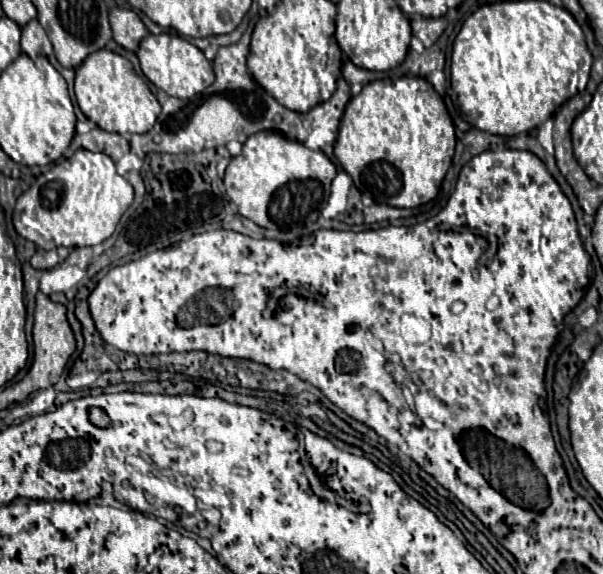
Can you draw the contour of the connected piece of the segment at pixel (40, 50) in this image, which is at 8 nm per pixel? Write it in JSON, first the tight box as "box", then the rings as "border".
{"box":[20,20,52,60],"border":[[[30,20],[24,28],[22,28],[22,40],[20,40],[22,50],[34,60],[38,56],[50,56],[52,54],[52,44],[44,32],[44,28],[40,26],[38,20]]]}

